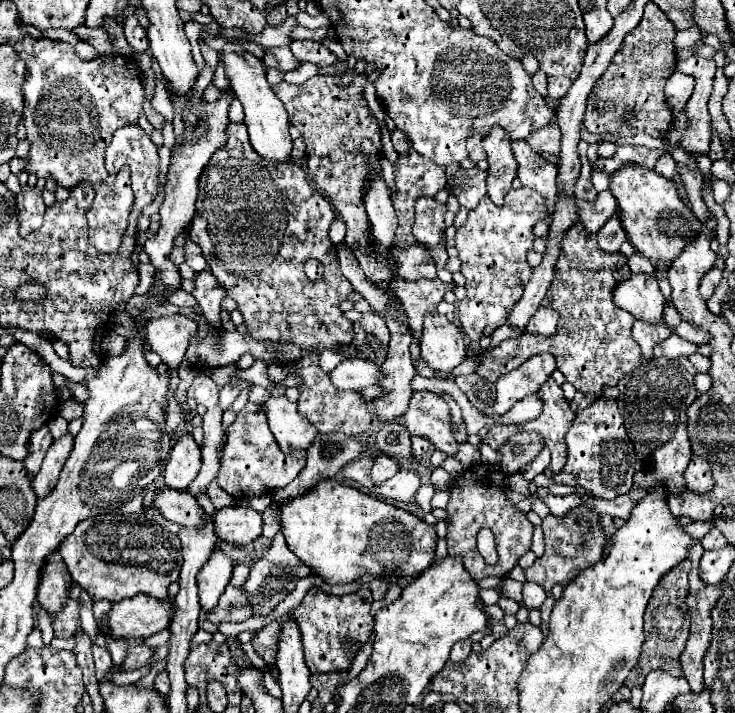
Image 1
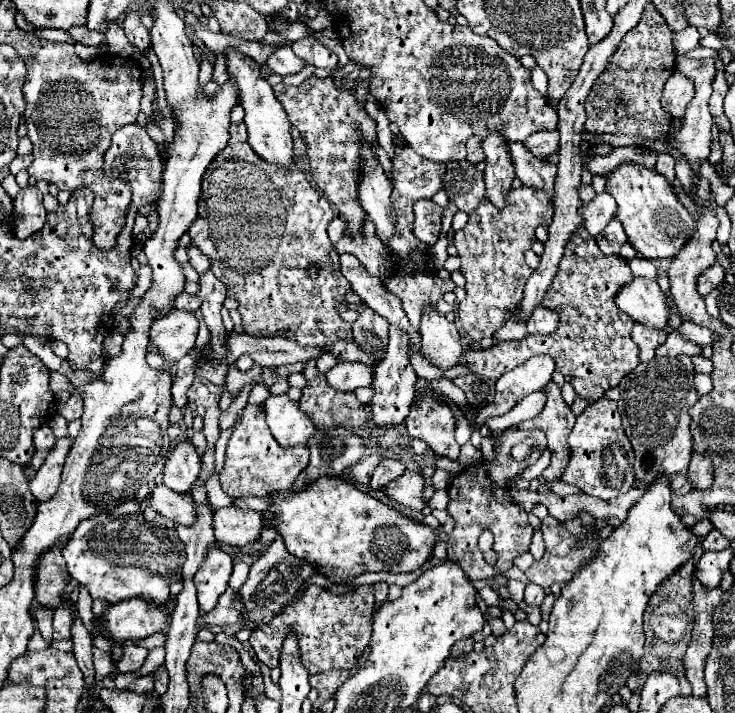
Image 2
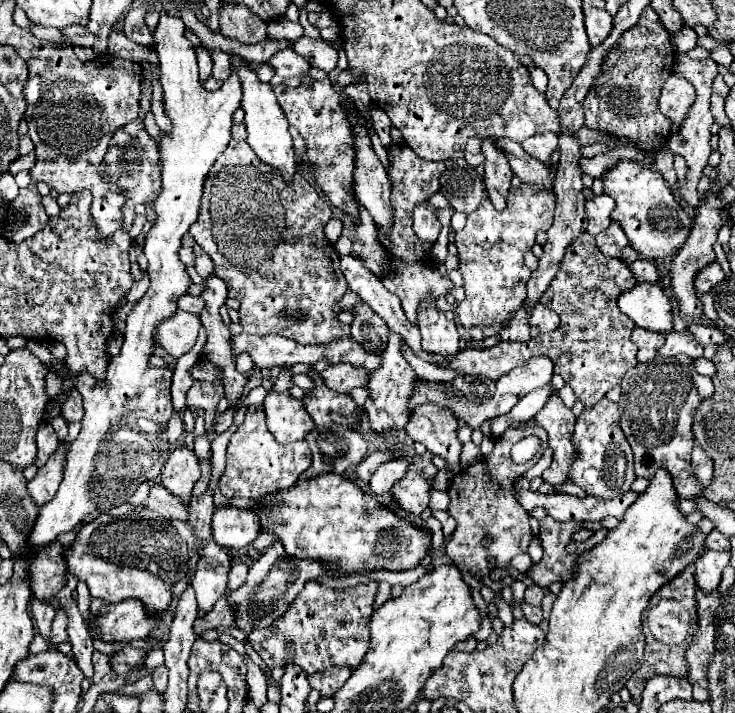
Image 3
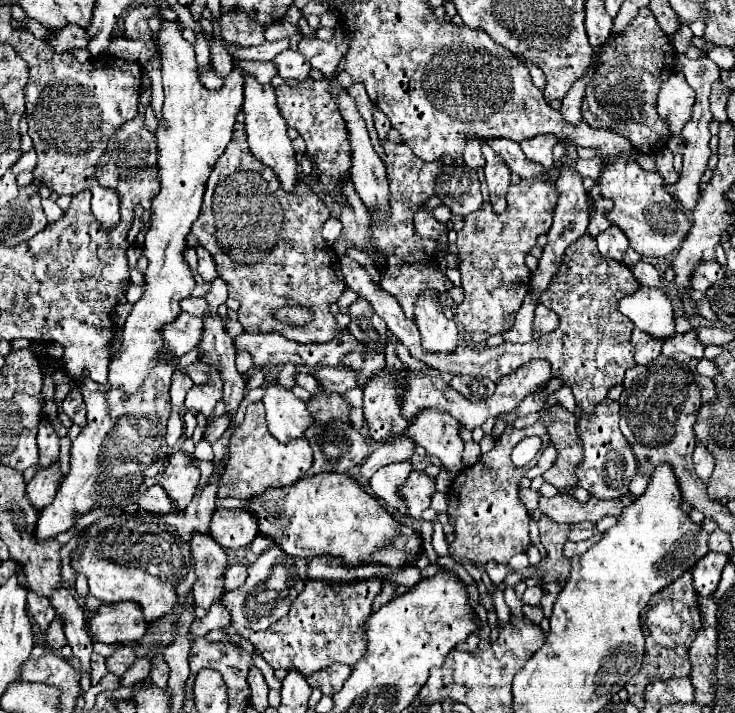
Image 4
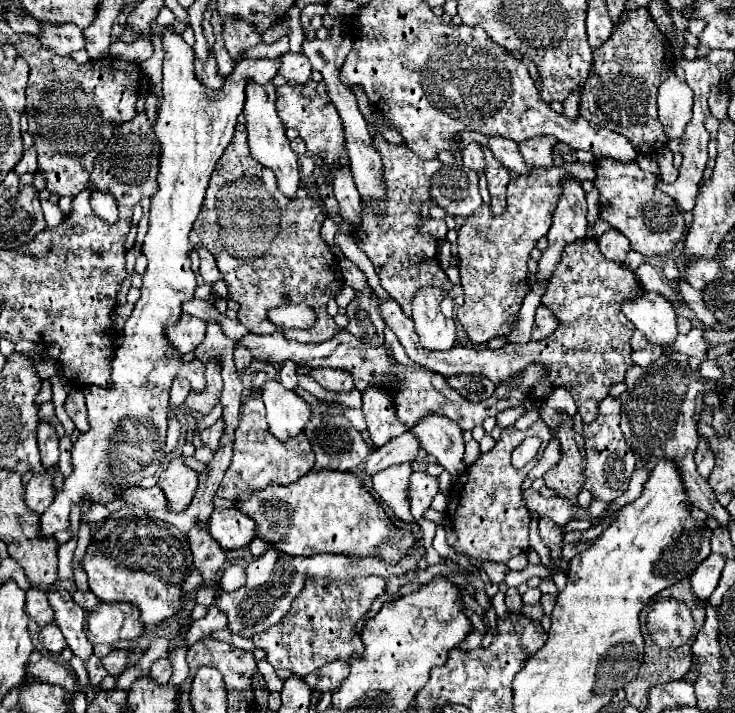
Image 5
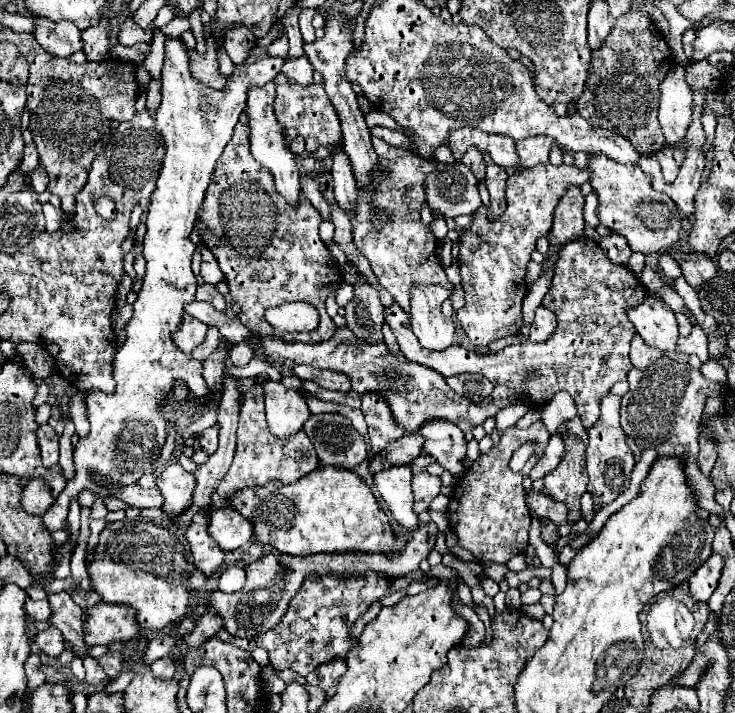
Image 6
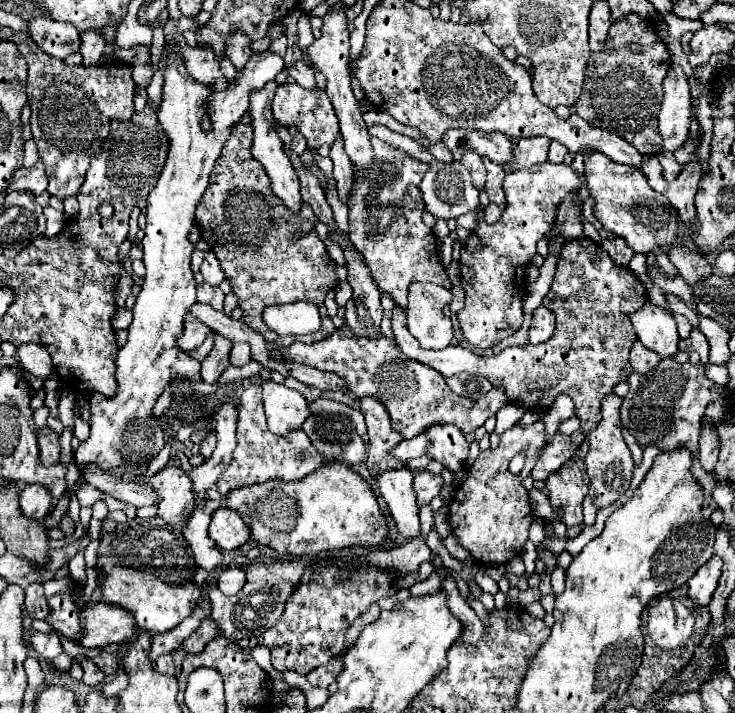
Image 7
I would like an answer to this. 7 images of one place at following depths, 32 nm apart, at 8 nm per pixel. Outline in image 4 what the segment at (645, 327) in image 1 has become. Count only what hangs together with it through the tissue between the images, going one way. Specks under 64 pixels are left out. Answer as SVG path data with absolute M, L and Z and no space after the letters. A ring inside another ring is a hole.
M634 328L632 344L636 346L634 360L638 364L650 364L660 354L660 348L662 348L664 342L662 340L652 340L652 336L648 336L646 332L640 332L638 328Z

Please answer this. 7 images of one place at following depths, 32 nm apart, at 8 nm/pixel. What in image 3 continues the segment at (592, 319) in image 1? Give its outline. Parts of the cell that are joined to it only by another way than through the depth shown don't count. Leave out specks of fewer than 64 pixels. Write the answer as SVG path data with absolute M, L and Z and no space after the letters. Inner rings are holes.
M582 232L568 246L556 280L552 280L548 292L540 300L550 310L558 312L560 326L552 334L530 338L528 342L500 342L492 348L462 350L448 366L462 370L464 374L486 376L496 382L502 374L526 364L532 356L548 356L554 362L554 372L560 374L566 384L572 386L576 398L590 408L602 400L610 388L618 386L624 374L638 364L636 344L630 340L634 324L616 306L616 298L632 286L634 274L628 264L620 258L606 258L598 250L594 236Z

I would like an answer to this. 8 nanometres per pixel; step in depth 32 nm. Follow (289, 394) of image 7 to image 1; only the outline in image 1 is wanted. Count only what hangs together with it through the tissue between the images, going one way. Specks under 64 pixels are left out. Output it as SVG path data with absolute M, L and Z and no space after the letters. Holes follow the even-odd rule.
M280 396L280 398L270 398L266 404L264 404L264 412L268 416L268 424L270 424L270 430L280 446L280 450L284 454L292 454L294 450L308 450L308 444L312 444L312 440L316 438L318 430L316 426L306 420L298 410L296 410L296 404L286 400L286 396Z

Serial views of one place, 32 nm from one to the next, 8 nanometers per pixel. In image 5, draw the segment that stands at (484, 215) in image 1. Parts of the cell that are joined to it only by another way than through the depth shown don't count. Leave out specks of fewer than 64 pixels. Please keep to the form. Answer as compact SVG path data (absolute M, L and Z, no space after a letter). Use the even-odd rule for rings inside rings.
M596 158L592 162L576 162L574 160L574 162L564 162L560 168L558 166L536 168L530 176L518 176L518 180L512 180L508 184L508 206L506 206L504 214L492 216L490 206L482 204L472 216L468 216L466 224L458 230L458 270L462 276L462 288L464 288L466 300L456 310L456 316L474 344L484 344L494 336L506 336L514 328L522 300L530 290L526 260L528 260L532 248L536 246L536 240L540 236L546 236L548 228L552 226L552 212L554 212L556 202L562 194L560 180L566 174L574 176L578 180L588 180L588 178L594 180L596 178L596 164L598 164Z

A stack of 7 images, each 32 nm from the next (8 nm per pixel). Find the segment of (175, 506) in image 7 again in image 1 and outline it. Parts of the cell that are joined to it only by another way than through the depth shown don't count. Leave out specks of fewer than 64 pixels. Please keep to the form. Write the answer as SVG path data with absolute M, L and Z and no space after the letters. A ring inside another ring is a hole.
M186 432L178 438L172 448L170 462L164 470L164 482L168 488L186 490L200 470L200 446L194 442L192 434Z

